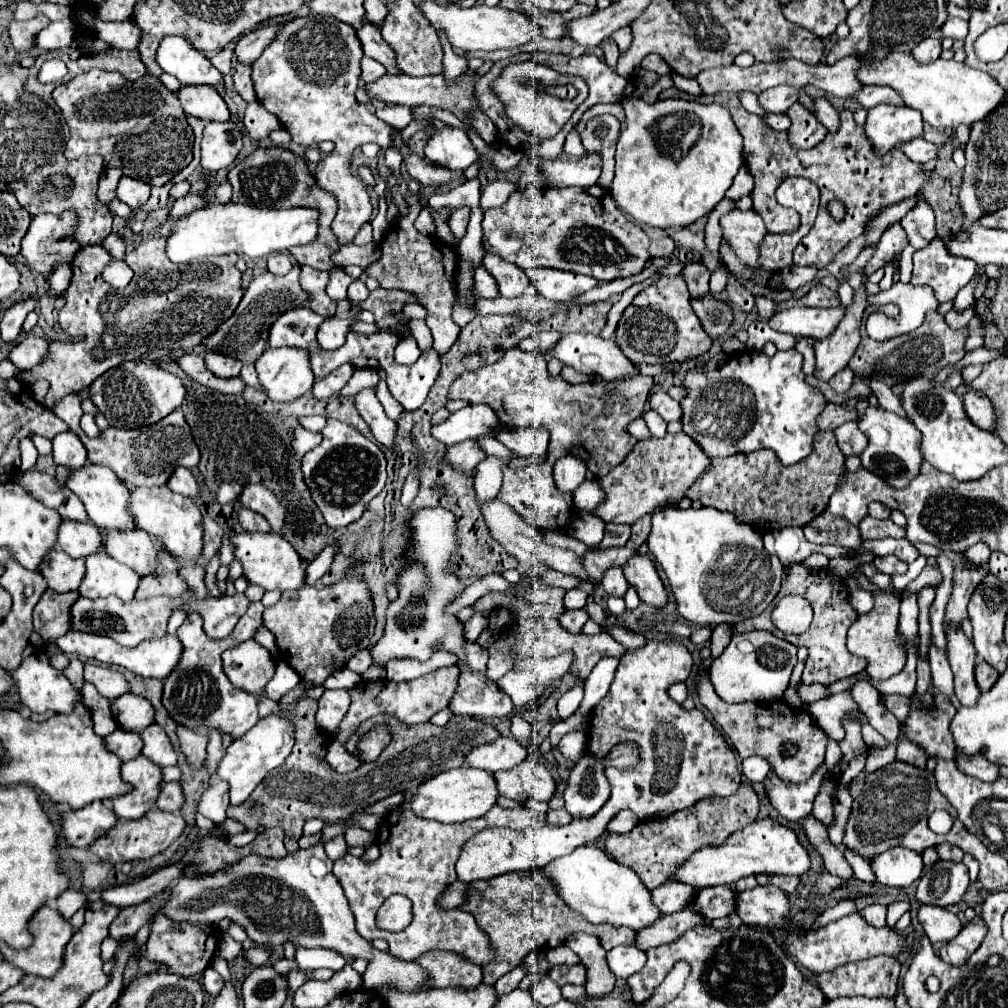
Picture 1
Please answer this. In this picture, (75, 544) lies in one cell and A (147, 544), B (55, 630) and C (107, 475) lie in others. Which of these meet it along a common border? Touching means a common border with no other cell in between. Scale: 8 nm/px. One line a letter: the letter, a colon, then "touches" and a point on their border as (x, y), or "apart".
A: touches (104, 542)
B: apart
C: touches (97, 526)

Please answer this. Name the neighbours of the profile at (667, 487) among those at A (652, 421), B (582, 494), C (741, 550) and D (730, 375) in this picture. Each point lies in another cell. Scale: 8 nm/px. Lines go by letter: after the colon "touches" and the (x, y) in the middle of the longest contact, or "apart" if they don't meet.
A: touches (659, 437)
B: touches (605, 494)
C: touches (663, 508)
D: touches (698, 443)

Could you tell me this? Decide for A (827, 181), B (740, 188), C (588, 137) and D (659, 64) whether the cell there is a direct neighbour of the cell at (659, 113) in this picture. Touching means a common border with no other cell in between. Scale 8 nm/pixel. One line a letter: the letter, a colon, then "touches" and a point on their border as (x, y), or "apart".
A: touches (735, 128)
B: touches (733, 180)
C: touches (615, 159)
D: apart

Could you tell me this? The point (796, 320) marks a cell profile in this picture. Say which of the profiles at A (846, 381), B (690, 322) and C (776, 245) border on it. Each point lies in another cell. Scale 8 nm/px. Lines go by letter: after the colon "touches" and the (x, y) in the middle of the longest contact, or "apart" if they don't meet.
A: apart
B: apart
C: apart

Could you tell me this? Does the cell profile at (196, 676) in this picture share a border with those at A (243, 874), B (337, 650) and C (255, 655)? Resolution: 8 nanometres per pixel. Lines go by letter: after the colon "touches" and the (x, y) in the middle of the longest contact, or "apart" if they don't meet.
A: apart
B: touches (262, 618)
C: touches (231, 681)

